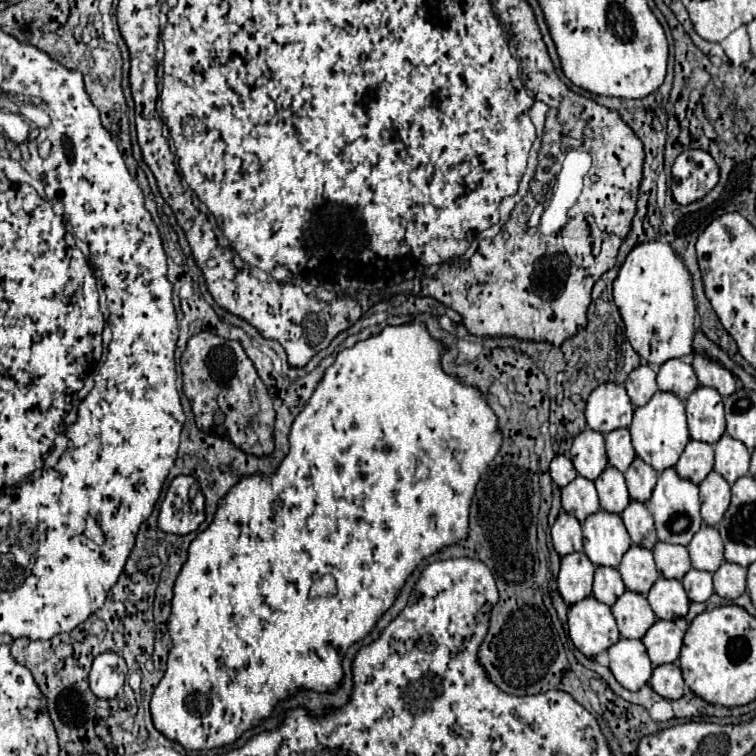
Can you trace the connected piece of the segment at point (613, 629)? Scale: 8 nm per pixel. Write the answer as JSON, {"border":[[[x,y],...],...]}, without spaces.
{"border":[[[595,596],[579,600],[569,608],[569,636],[573,644],[589,658],[607,650],[619,640],[619,630],[611,608]]]}

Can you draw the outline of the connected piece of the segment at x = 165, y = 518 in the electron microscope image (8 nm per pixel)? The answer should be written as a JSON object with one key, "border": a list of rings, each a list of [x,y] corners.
{"border":[[[193,476],[171,480],[159,510],[159,528],[169,534],[189,534],[205,520],[205,498]]]}

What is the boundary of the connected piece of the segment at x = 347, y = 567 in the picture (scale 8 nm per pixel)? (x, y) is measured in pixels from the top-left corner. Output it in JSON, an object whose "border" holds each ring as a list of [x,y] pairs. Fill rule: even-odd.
{"border":[[[413,322],[413,324],[401,324],[401,326],[385,326],[379,334],[367,338],[367,340],[361,340],[357,342],[355,346],[351,348],[343,348],[335,362],[323,372],[323,378],[321,382],[317,384],[315,392],[311,394],[311,398],[307,400],[307,404],[303,406],[303,410],[295,416],[293,424],[291,424],[291,430],[289,430],[289,454],[283,458],[283,468],[277,468],[275,474],[271,476],[247,476],[247,478],[241,478],[233,488],[231,492],[227,492],[227,496],[223,496],[223,500],[219,502],[219,508],[215,512],[215,518],[213,522],[209,524],[207,530],[199,532],[197,538],[189,544],[187,548],[187,560],[173,584],[173,600],[171,600],[171,614],[169,614],[169,622],[167,622],[167,632],[169,632],[169,638],[171,638],[171,650],[169,650],[169,658],[167,658],[167,670],[165,670],[165,676],[161,678],[159,686],[155,688],[153,692],[153,698],[150,702],[150,712],[153,714],[153,724],[155,728],[167,736],[169,740],[173,742],[179,742],[185,750],[205,750],[205,748],[219,748],[219,746],[227,746],[227,744],[233,744],[243,732],[247,732],[249,728],[255,728],[259,726],[263,720],[267,720],[271,716],[271,712],[275,710],[275,706],[285,700],[287,696],[291,696],[293,692],[297,690],[313,690],[313,692],[333,692],[339,688],[341,680],[343,680],[343,656],[347,652],[349,646],[361,642],[371,630],[373,626],[377,624],[377,620],[393,606],[399,590],[403,588],[405,580],[411,576],[411,572],[419,566],[421,560],[425,560],[427,556],[431,554],[437,554],[439,550],[451,546],[451,544],[459,544],[459,540],[463,540],[463,536],[467,536],[467,528],[469,528],[469,508],[471,508],[471,496],[475,494],[475,486],[481,478],[481,474],[485,472],[485,468],[489,466],[489,462],[497,456],[499,448],[501,448],[501,432],[499,432],[499,426],[497,426],[497,416],[495,412],[489,408],[485,396],[479,392],[477,386],[467,386],[463,384],[457,376],[451,376],[451,374],[445,374],[443,368],[441,368],[441,356],[447,348],[443,346],[443,342],[435,340],[429,332],[427,332],[427,326],[421,324],[421,322]],[[323,574],[333,574],[335,580],[337,580],[337,596],[329,598],[329,600],[309,600],[309,588],[313,584],[315,578],[323,576]]]}

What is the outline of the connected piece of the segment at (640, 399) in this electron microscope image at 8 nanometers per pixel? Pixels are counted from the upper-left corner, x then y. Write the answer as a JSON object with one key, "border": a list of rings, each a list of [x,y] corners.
{"border":[[[641,364],[639,368],[635,368],[627,376],[627,380],[623,382],[623,386],[627,388],[627,394],[629,394],[631,402],[633,402],[633,406],[647,404],[647,400],[651,400],[651,396],[659,390],[655,378],[657,378],[657,374],[647,364]]]}

